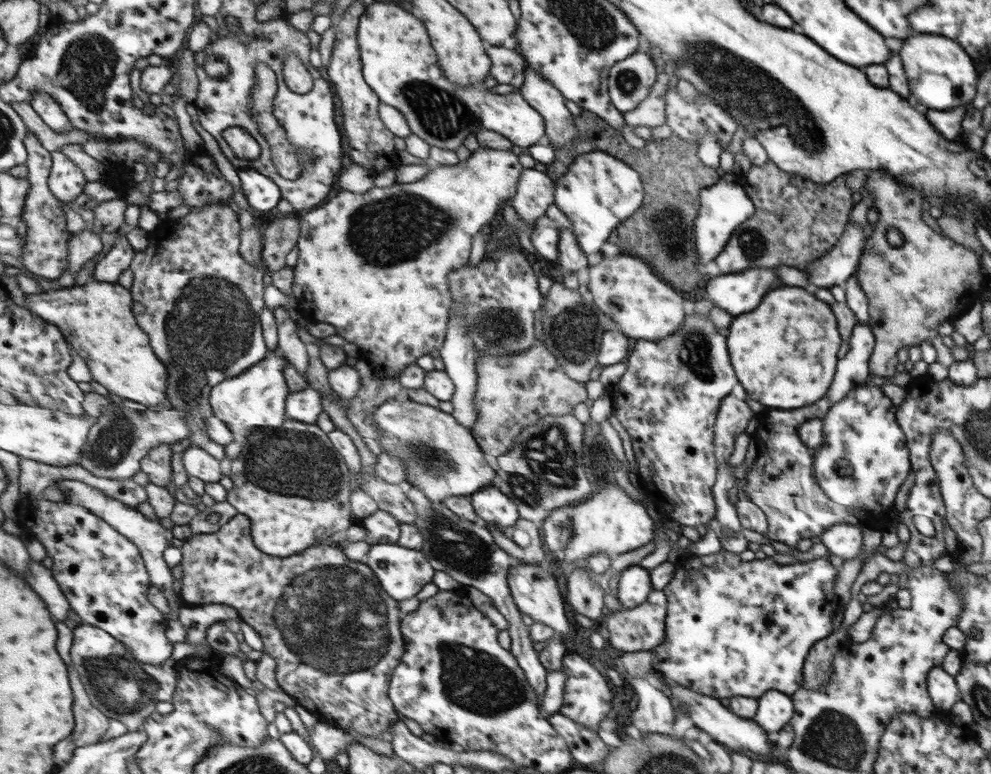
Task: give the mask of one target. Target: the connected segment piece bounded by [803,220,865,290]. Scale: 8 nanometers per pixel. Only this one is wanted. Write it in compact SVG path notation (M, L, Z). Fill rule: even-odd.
M849 220L844 234L837 239L835 246L804 268L808 284L811 284L810 290L842 285L847 277L854 274L865 240L861 228L862 226Z

